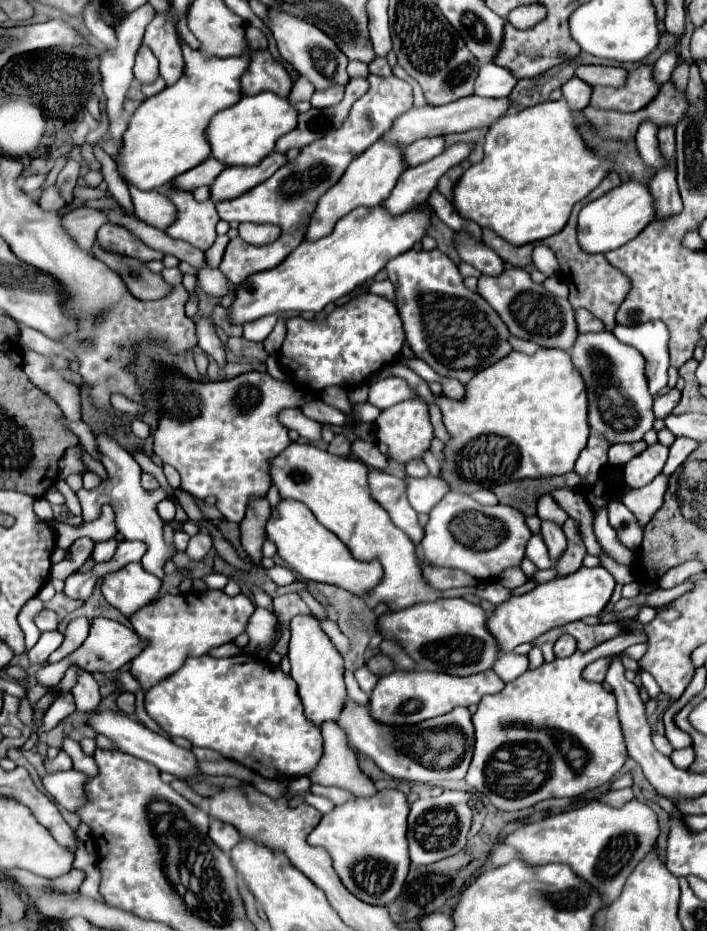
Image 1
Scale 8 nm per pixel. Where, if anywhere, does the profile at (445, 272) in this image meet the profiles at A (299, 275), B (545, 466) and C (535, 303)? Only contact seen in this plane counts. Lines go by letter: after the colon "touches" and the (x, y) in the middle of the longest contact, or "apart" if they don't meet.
A: touches (397, 255)
B: touches (487, 367)
C: touches (495, 311)

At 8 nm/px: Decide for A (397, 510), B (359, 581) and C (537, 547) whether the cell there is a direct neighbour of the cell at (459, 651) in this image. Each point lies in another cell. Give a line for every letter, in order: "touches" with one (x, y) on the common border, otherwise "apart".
A: apart
B: apart
C: apart

